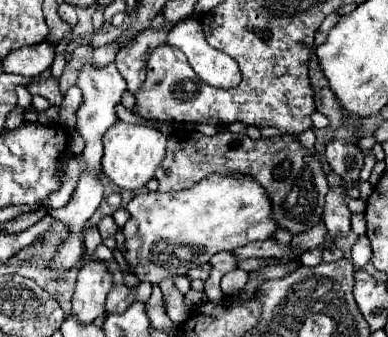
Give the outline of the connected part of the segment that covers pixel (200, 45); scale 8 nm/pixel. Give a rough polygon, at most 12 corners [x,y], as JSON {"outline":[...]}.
{"outline":[[197,18],[175,24],[167,44],[185,52],[203,82],[231,88],[237,62],[205,44]]}

